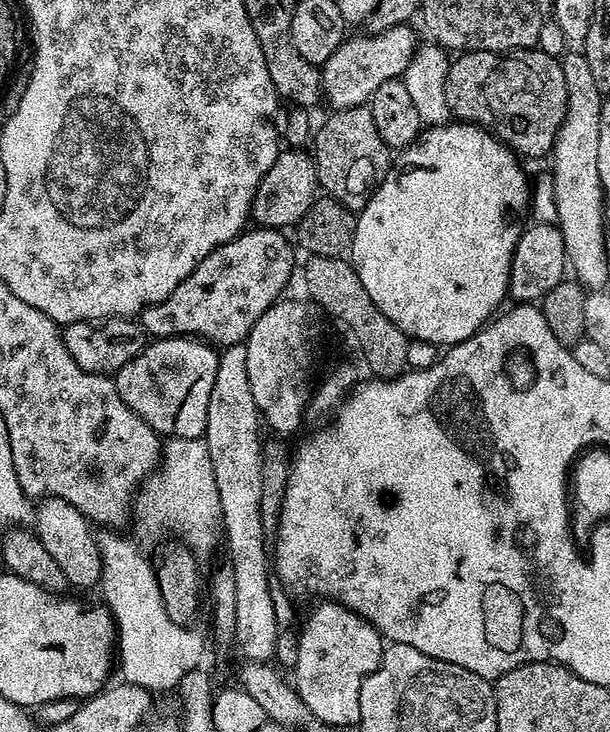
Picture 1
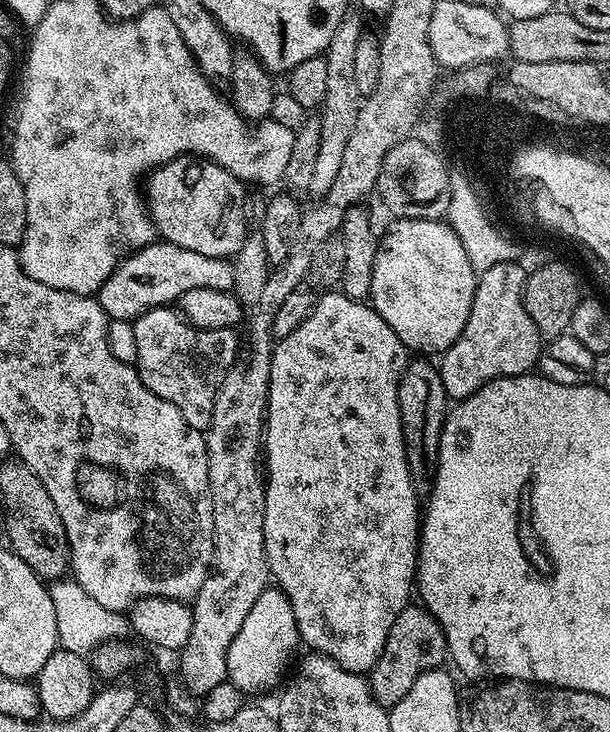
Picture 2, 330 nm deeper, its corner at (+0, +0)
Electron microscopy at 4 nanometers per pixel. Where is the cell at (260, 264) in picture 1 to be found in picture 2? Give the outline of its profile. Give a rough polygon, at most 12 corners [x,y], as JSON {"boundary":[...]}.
{"boundary":[[153,242],[100,288],[109,321],[186,290],[229,291],[233,261]]}

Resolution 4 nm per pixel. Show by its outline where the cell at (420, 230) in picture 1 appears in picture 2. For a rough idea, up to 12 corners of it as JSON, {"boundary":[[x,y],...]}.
{"boundary":[[443,219],[379,237],[371,307],[416,354],[462,334],[478,273]]}

